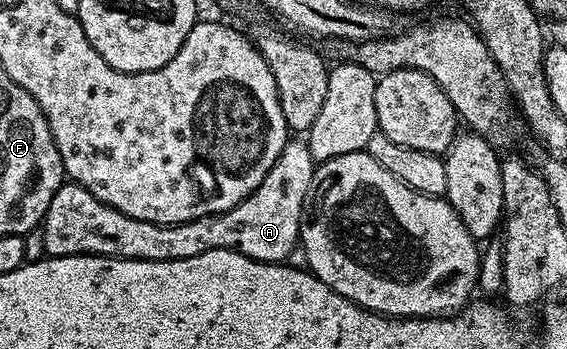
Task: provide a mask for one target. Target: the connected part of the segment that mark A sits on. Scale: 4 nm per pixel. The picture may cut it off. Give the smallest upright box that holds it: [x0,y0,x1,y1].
[40,140,316,263]

